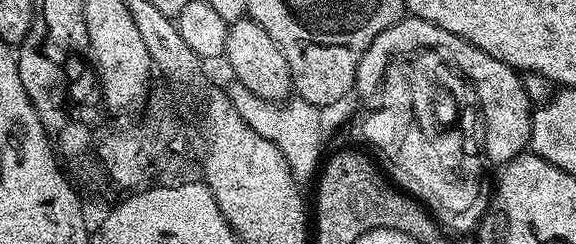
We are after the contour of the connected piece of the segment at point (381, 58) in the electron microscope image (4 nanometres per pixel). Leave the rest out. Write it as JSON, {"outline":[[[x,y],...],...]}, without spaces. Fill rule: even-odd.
{"outline":[[[404,17],[389,29],[377,33],[373,37],[373,45],[365,49],[361,61],[357,65],[357,77],[355,78],[354,94],[375,95],[384,86],[389,68],[392,66],[392,56],[403,49],[401,43],[449,43],[459,47],[459,53],[455,53],[458,63],[471,61],[471,79],[479,83],[479,95],[483,95],[483,107],[487,107],[487,131],[483,135],[471,135],[475,143],[459,143],[459,139],[467,139],[467,135],[459,135],[463,127],[447,127],[447,123],[435,123],[435,111],[431,111],[431,135],[427,135],[427,141],[449,141],[449,147],[443,149],[463,149],[463,147],[479,147],[475,155],[471,155],[473,166],[479,167],[487,172],[492,170],[487,163],[487,151],[491,151],[491,159],[496,159],[500,165],[508,159],[516,159],[519,155],[528,150],[531,142],[531,113],[533,104],[525,93],[522,78],[517,74],[514,67],[506,67],[501,61],[489,57],[481,49],[474,47],[467,40],[441,29],[424,19]]]}

